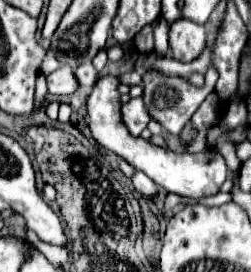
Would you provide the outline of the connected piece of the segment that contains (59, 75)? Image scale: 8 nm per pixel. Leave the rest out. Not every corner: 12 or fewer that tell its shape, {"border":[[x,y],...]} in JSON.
{"border":[[68,65],[46,77],[48,93],[68,95],[78,87]]}

